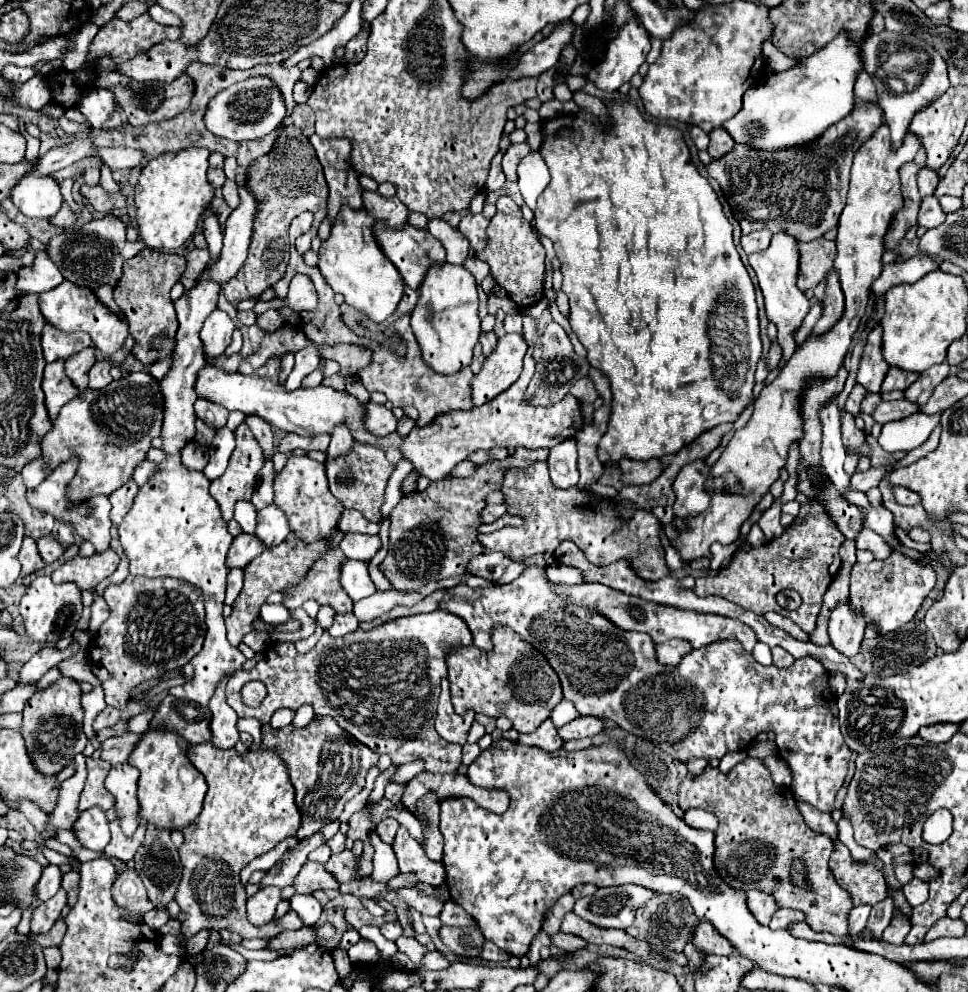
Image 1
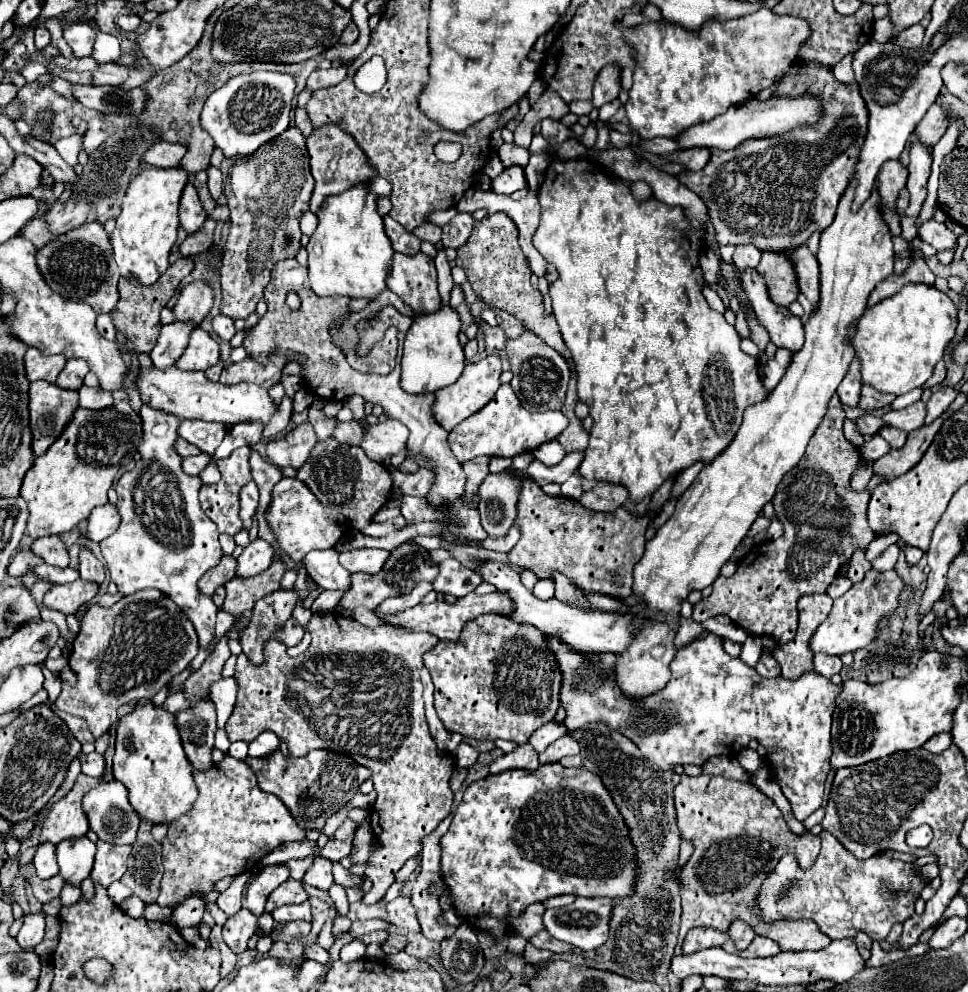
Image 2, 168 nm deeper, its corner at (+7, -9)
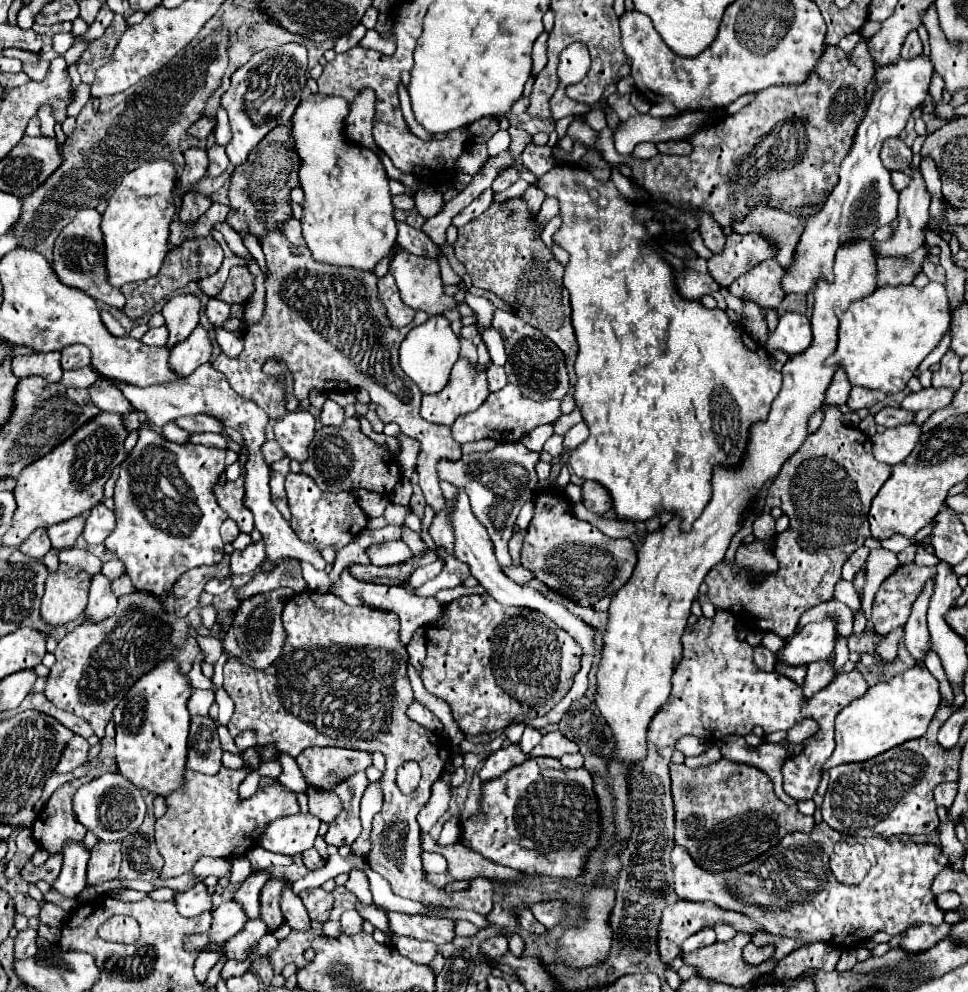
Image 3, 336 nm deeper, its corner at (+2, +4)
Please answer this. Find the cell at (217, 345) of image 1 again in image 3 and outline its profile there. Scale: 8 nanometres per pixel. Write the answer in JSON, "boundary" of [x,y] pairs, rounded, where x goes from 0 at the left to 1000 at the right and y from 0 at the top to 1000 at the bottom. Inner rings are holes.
{"boundary":[[[205,328],[190,344],[178,350],[176,370],[188,380],[194,380],[205,368],[217,364],[217,358],[219,358],[217,338],[209,328]]]}

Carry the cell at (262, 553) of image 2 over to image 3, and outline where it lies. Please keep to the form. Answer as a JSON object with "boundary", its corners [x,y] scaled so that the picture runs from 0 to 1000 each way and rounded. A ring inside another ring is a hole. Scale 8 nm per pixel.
{"boundary":[[[273,545],[258,547],[254,553],[242,555],[242,557],[238,559],[240,580],[246,580],[246,578],[262,578],[273,564],[275,564]]]}

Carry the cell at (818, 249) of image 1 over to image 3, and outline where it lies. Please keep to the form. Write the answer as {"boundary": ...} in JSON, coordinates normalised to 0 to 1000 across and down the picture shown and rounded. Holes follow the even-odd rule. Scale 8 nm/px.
{"boundary":[[[802,261],[787,263],[781,271],[769,275],[754,287],[754,295],[760,299],[773,299],[785,305],[789,311],[804,309],[812,295],[806,291],[806,279],[810,279],[810,271]]]}

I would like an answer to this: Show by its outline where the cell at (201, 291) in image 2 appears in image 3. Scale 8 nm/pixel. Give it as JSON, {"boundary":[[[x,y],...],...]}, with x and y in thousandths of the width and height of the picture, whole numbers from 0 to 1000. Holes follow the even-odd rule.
{"boundary":[[[184,295],[178,301],[174,301],[174,305],[167,311],[171,330],[176,334],[174,350],[192,342],[200,334],[200,330],[207,324],[207,311],[209,305],[200,295]]]}

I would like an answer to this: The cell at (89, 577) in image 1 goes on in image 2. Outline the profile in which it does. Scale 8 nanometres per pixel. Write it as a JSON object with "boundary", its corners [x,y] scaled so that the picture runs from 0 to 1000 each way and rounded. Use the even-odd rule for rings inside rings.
{"boundary":[[[84,583],[73,589],[57,589],[44,603],[44,611],[53,615],[61,615],[67,621],[80,619],[80,615],[90,609],[102,597],[98,587],[86,587]]]}

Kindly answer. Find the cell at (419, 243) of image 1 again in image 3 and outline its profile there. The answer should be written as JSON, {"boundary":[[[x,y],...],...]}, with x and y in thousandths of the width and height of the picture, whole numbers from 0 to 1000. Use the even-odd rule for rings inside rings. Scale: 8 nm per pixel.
{"boundary":[[[409,251],[405,263],[403,263],[403,275],[409,281],[409,287],[413,291],[413,299],[415,303],[426,309],[426,311],[436,311],[442,318],[452,318],[463,313],[472,310],[472,304],[469,299],[461,297],[457,293],[457,279],[455,279],[455,269],[450,261],[444,259],[432,259],[432,257],[424,257],[417,251]]]}

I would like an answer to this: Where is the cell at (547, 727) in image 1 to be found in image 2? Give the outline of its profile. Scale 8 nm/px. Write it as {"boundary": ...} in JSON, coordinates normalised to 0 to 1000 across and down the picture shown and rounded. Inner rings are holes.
{"boundary":[[[536,750],[528,760],[520,760],[515,764],[511,764],[505,772],[505,780],[518,780],[522,776],[555,776],[557,768],[555,768],[553,756],[549,756],[549,752],[544,750]]]}

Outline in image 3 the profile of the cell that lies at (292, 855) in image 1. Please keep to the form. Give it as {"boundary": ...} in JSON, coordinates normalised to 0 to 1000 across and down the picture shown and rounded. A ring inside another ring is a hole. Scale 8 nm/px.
{"boundary":[[[262,878],[244,898],[242,898],[242,906],[252,914],[254,922],[258,926],[269,924],[269,896],[273,894],[273,890],[279,886],[277,878]]]}

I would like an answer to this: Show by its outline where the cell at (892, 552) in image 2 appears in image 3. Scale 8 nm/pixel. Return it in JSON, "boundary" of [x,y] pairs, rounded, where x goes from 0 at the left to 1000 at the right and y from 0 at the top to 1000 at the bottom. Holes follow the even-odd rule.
{"boundary":[[[907,551],[907,553],[901,553],[901,555],[899,555],[899,559],[897,559],[897,564],[895,564],[893,570],[895,570],[895,590],[893,590],[890,612],[893,612],[895,622],[897,622],[907,592],[911,590],[911,586],[913,586],[915,582],[919,582],[919,580],[926,576],[926,572],[928,572],[930,568],[928,568],[926,557]]]}

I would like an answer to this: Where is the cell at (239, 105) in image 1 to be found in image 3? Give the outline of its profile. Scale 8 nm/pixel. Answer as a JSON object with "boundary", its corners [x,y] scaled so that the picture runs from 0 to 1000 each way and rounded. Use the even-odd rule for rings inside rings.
{"boundary":[[[306,43],[273,49],[264,53],[254,66],[244,70],[238,90],[229,96],[229,108],[233,110],[240,128],[240,140],[233,146],[240,166],[252,164],[256,154],[275,138],[277,132],[287,126],[295,126],[302,120],[302,114],[310,106],[316,88],[316,70],[316,47]]]}

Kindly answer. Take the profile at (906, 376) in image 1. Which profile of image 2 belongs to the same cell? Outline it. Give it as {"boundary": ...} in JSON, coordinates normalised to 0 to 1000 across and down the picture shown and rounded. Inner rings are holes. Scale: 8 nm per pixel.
{"boundary":[[[889,389],[889,401],[887,401],[885,411],[889,411],[892,415],[900,415],[900,413],[908,413],[908,411],[918,409],[923,403],[925,401],[920,401],[918,397],[908,397],[900,389]]]}

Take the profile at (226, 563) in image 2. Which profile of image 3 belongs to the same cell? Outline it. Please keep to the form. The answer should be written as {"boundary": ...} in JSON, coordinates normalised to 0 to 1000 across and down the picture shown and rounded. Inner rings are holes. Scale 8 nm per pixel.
{"boundary":[[[231,559],[231,564],[217,572],[200,572],[186,580],[182,586],[178,600],[165,602],[174,616],[180,616],[182,620],[190,622],[196,614],[200,614],[207,608],[207,598],[211,596],[211,590],[215,584],[231,584],[238,580],[238,559]],[[182,604],[182,606],[180,606]]]}

